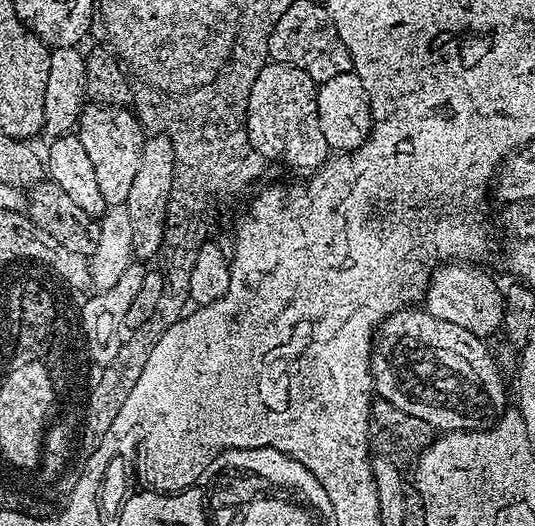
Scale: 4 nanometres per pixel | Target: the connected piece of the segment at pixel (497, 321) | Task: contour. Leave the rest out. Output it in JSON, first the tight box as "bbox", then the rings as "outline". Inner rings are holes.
{"bbox":[425,261,505,340],"outline":[[[448,261],[436,268],[431,275],[431,284],[427,287],[425,310],[441,321],[453,321],[461,329],[469,329],[478,339],[490,340],[490,335],[500,334],[505,323],[505,295],[497,284],[491,280],[487,271],[471,267],[467,261]]]}

